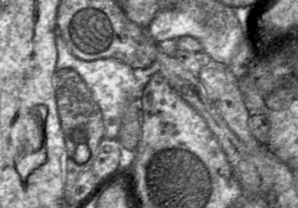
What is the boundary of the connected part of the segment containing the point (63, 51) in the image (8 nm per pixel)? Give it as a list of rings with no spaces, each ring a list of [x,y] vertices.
[[[58,33],[55,43],[57,49],[56,70],[69,68],[80,75],[100,108],[105,129],[104,138],[117,139],[128,104],[132,101],[141,101],[145,84],[149,77],[157,72],[154,70],[154,63],[151,69],[133,70],[125,63],[112,58],[84,61],[71,53],[64,39]]]

